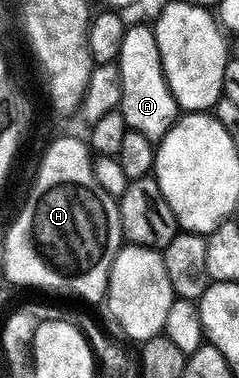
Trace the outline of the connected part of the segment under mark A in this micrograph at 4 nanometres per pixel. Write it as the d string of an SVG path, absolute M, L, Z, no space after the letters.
M131 24L125 30L125 38L121 42L121 54L117 61L121 80L121 96L117 111L125 118L128 129L145 134L153 142L162 140L163 135L175 125L181 109L167 85L167 79L161 66L161 54L157 50L157 38L154 27L147 24Z

